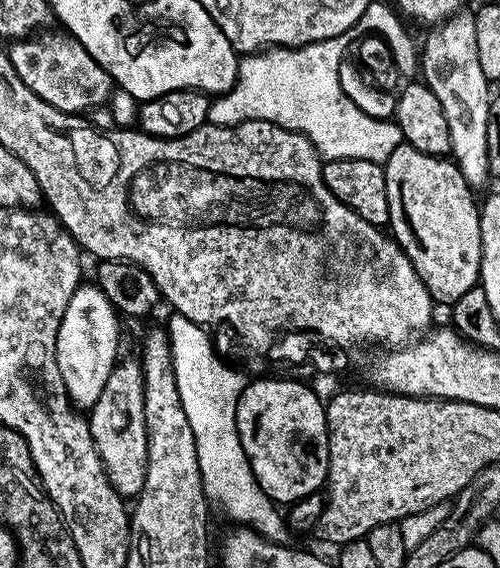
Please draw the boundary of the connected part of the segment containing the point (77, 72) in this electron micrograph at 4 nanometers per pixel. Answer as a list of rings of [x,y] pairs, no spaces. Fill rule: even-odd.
[[[58,36],[44,37],[38,44],[34,64],[24,68],[24,72],[27,77],[35,76],[32,87],[38,96],[62,112],[82,114],[105,105],[110,99],[112,91],[110,76],[86,53],[82,44],[70,38],[62,41]]]

